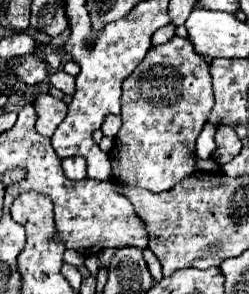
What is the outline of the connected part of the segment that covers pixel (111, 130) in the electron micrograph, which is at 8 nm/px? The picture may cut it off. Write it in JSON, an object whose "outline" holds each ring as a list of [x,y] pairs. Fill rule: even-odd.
{"outline":[[[108,114],[104,124],[102,124],[102,132],[104,132],[104,136],[112,136],[114,138],[118,134],[120,126],[122,126],[122,118],[118,114]]]}

